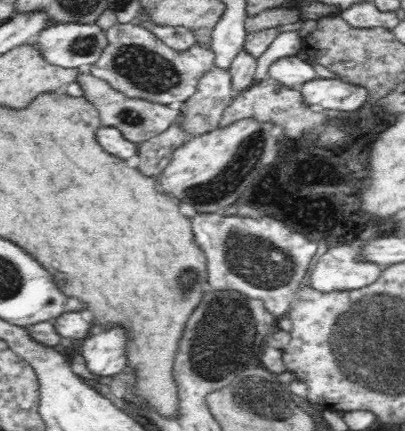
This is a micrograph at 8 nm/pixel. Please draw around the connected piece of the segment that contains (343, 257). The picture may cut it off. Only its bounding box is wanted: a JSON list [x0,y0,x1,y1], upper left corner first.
[310,240,383,293]

